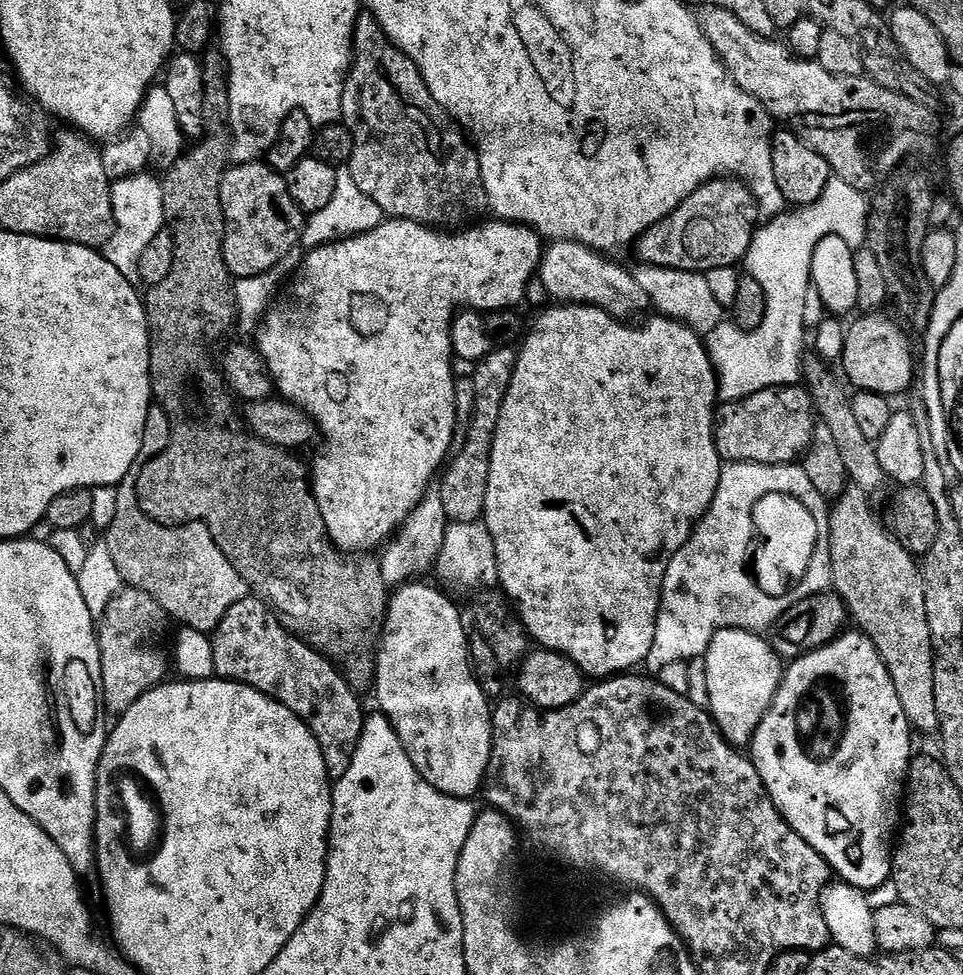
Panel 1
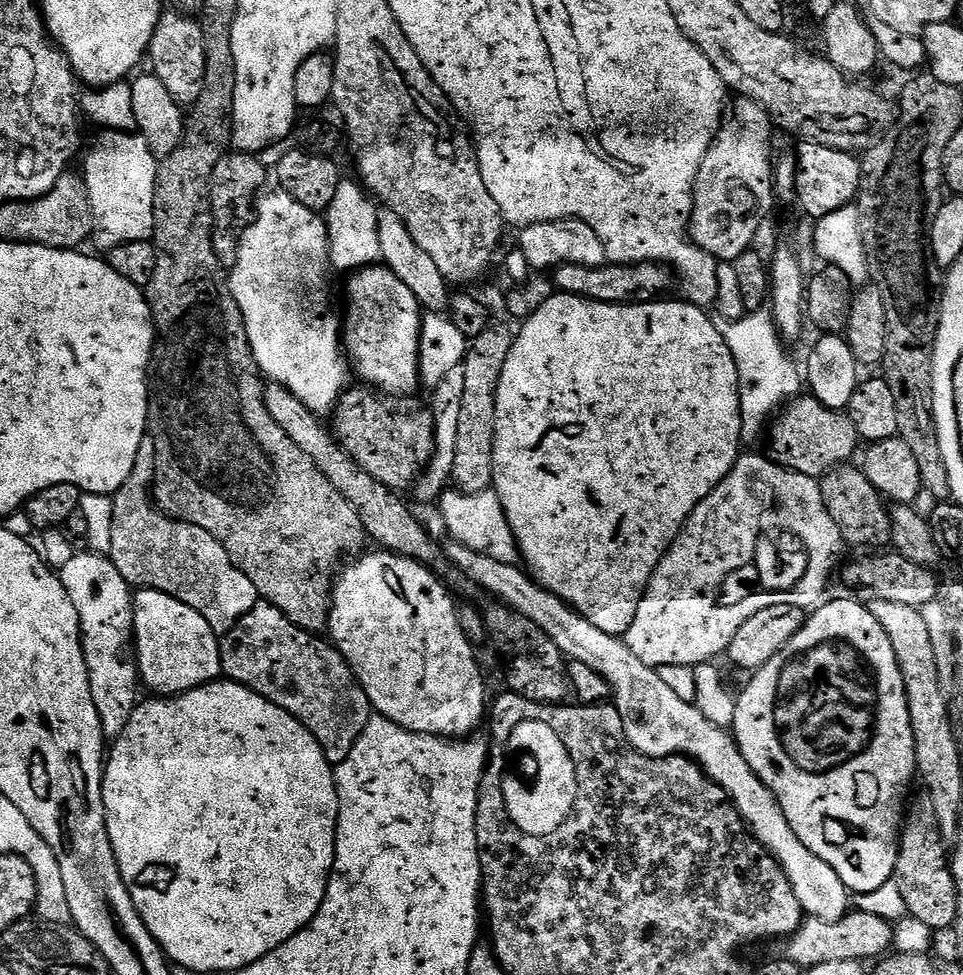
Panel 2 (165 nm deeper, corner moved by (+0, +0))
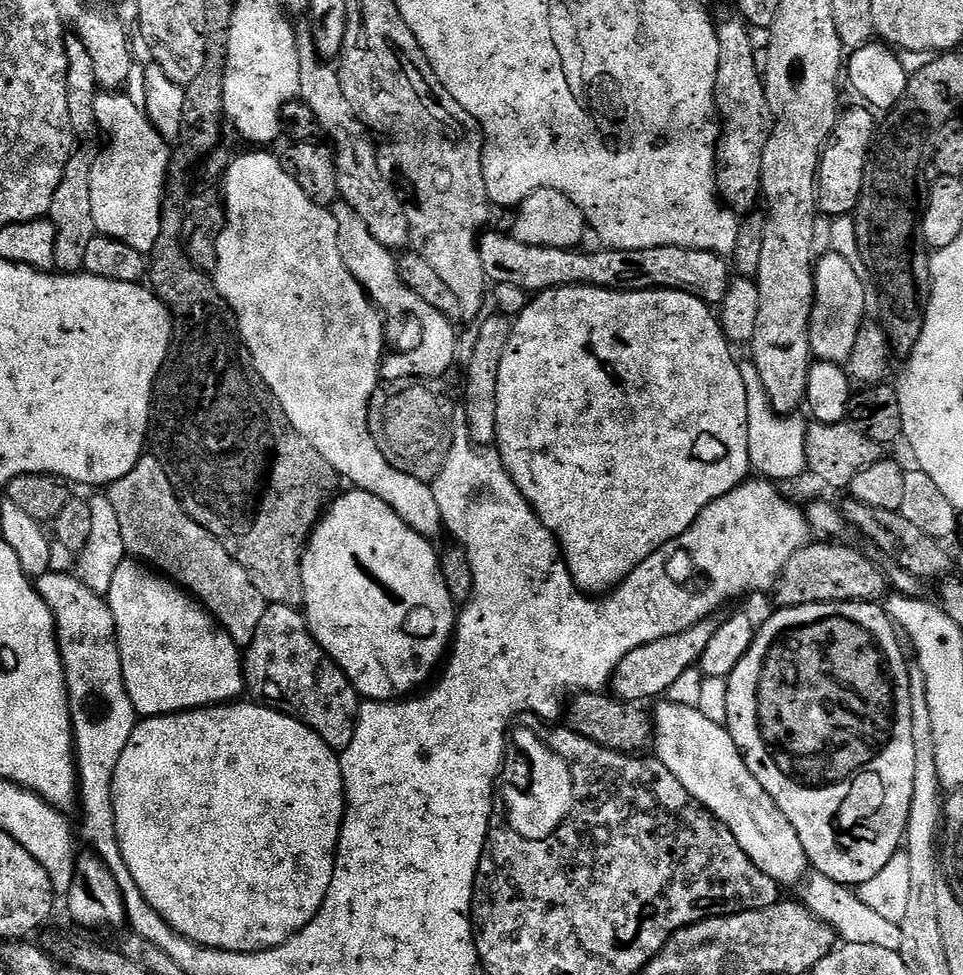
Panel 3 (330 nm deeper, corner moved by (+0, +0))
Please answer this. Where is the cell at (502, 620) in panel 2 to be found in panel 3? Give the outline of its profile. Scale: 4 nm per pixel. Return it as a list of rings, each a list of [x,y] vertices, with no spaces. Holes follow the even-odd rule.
[[[603,691],[581,692],[573,695],[567,705],[567,727],[579,736],[586,737],[591,743],[600,744],[604,748],[625,754],[640,754],[645,751],[643,748],[647,744],[649,747],[654,740],[654,720],[649,709],[647,712],[644,708],[647,707],[617,700],[615,696]]]

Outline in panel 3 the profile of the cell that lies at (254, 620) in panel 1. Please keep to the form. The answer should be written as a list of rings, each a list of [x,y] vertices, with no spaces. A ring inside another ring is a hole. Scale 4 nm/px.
[[[267,605],[262,620],[254,630],[253,640],[242,652],[244,665],[244,686],[253,692],[257,701],[275,706],[279,711],[301,720],[310,730],[314,730],[333,750],[343,750],[350,746],[356,729],[356,719],[360,713],[362,697],[346,674],[322,650],[322,646],[312,636],[303,611],[290,606]]]

